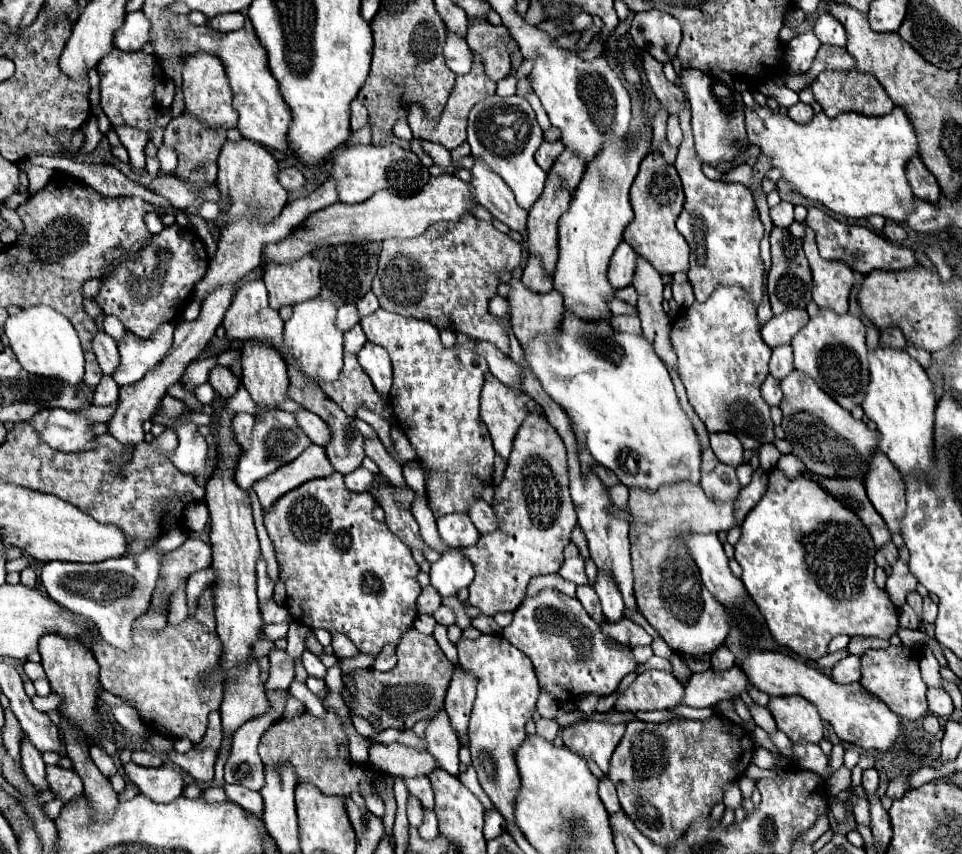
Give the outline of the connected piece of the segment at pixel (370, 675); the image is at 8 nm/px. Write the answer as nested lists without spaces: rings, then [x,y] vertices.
[[[409,630],[401,638],[397,658],[397,666],[389,672],[377,672],[373,668],[351,672],[357,688],[357,692],[353,694],[353,710],[359,716],[367,718],[373,726],[377,722],[381,730],[407,730],[415,722],[435,716],[443,708],[445,692],[453,674],[453,664],[447,660],[435,638],[419,634],[417,630]]]

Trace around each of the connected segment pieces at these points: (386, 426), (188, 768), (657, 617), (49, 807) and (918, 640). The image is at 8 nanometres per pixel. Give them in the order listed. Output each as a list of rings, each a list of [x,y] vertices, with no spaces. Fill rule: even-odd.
[[[359,408],[359,410],[357,410],[357,416],[359,416],[361,420],[365,420],[365,422],[377,432],[377,436],[379,436],[379,440],[383,442],[383,446],[387,448],[387,452],[389,452],[391,456],[397,456],[397,452],[395,452],[395,448],[393,448],[393,440],[391,440],[391,422],[385,420],[385,418],[381,418],[379,414],[375,414],[375,412],[371,412],[371,410],[365,410],[365,408]]]
[[[171,748],[171,752],[167,752],[165,756],[173,764],[177,764],[179,768],[183,768],[187,774],[191,774],[197,784],[213,782],[213,766],[215,766],[217,754],[211,748],[207,748],[207,750],[191,748],[185,754],[179,754],[175,748]]]
[[[679,482],[663,486],[657,492],[633,488],[629,490],[629,504],[625,508],[611,506],[611,514],[627,520],[631,530],[637,532],[631,542],[631,558],[639,612],[661,634],[671,650],[679,654],[687,652],[691,656],[713,652],[729,634],[729,618],[725,608],[715,602],[709,590],[705,590],[697,564],[687,552],[685,538],[693,533],[718,533],[733,528],[733,502],[721,504],[707,500],[701,486]],[[671,570],[673,590],[665,590],[665,580],[671,576]]]
[[[55,798],[43,805],[43,811],[50,819],[55,820],[59,816],[64,805],[64,802]]]
[[[901,626],[897,634],[899,634],[901,642],[905,645],[914,646],[926,644],[925,636],[922,632],[919,632],[919,630],[909,630],[909,628]]]

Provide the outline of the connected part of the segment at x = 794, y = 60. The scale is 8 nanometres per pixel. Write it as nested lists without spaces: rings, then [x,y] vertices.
[[[809,30],[801,36],[795,36],[789,44],[787,44],[787,70],[793,74],[803,74],[811,68],[811,62],[819,50],[821,42],[819,38]]]

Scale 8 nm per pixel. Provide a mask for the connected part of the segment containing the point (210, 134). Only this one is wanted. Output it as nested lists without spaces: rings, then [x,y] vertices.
[[[181,114],[181,116],[173,118],[167,124],[163,144],[171,146],[177,152],[179,164],[177,164],[175,176],[179,176],[181,180],[187,180],[191,186],[205,188],[205,186],[215,186],[215,180],[217,180],[217,156],[219,156],[223,144],[227,142],[227,139],[238,142],[241,138],[242,135],[237,127],[228,131],[209,130],[203,124],[199,124],[197,118],[189,116],[189,114]]]

